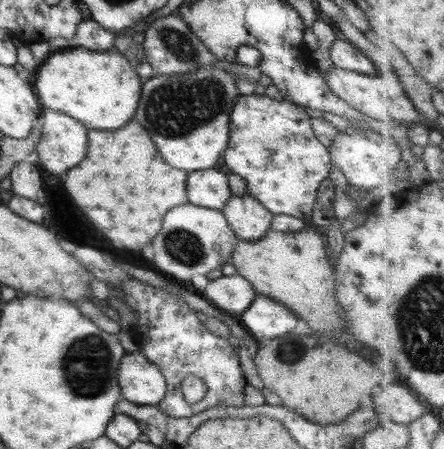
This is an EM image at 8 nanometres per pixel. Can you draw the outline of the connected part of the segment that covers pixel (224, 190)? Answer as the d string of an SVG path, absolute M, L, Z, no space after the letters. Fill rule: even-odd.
M214 169L187 173L186 198L188 204L221 212L224 202L228 201L230 195L224 173Z

